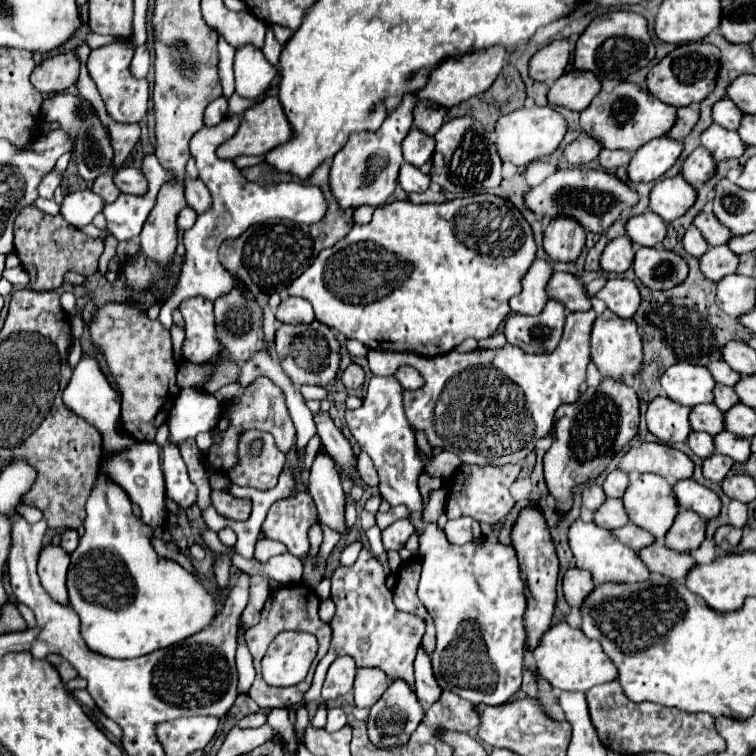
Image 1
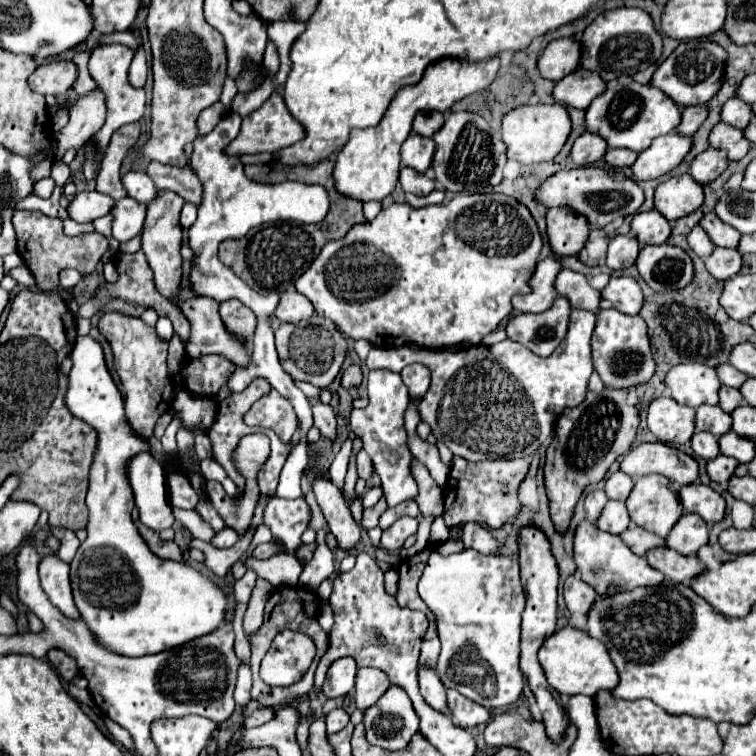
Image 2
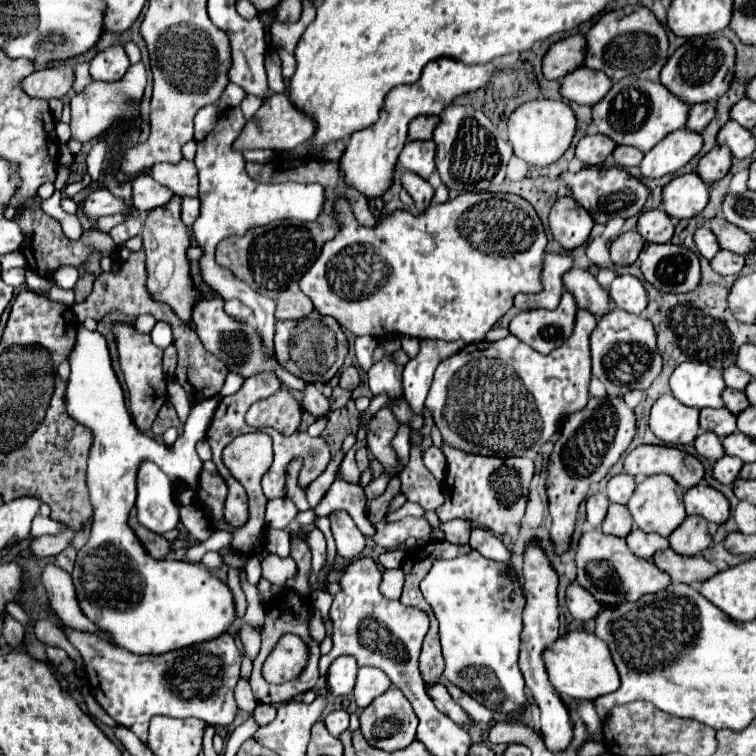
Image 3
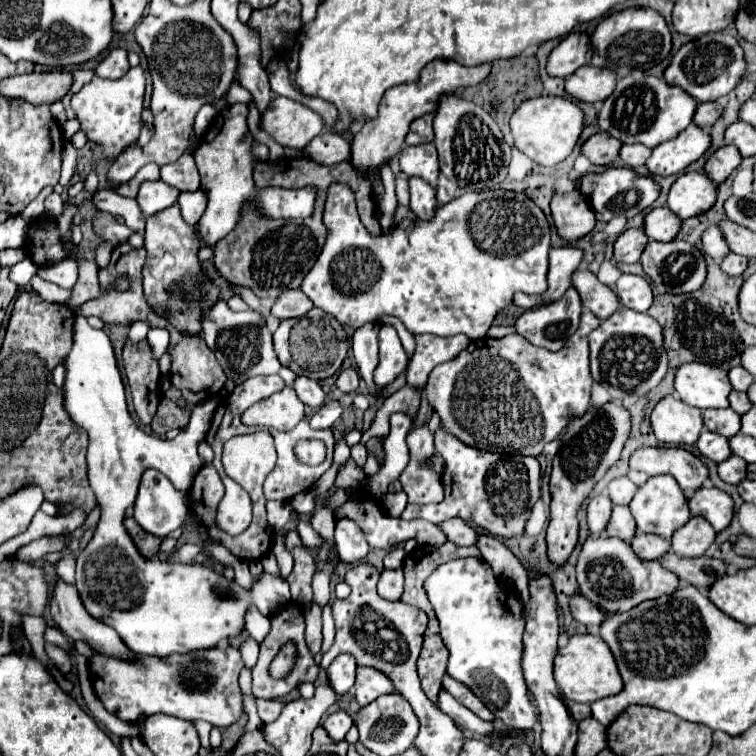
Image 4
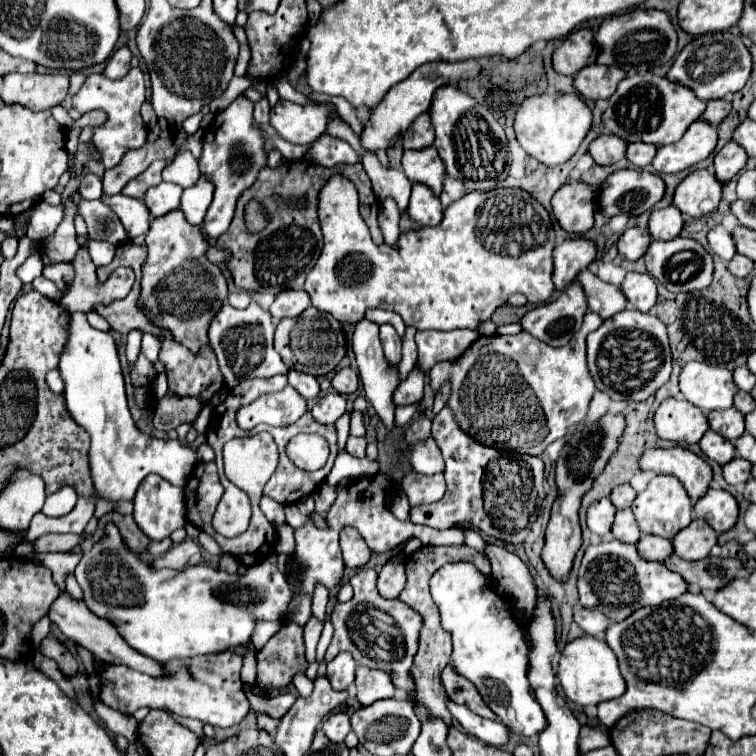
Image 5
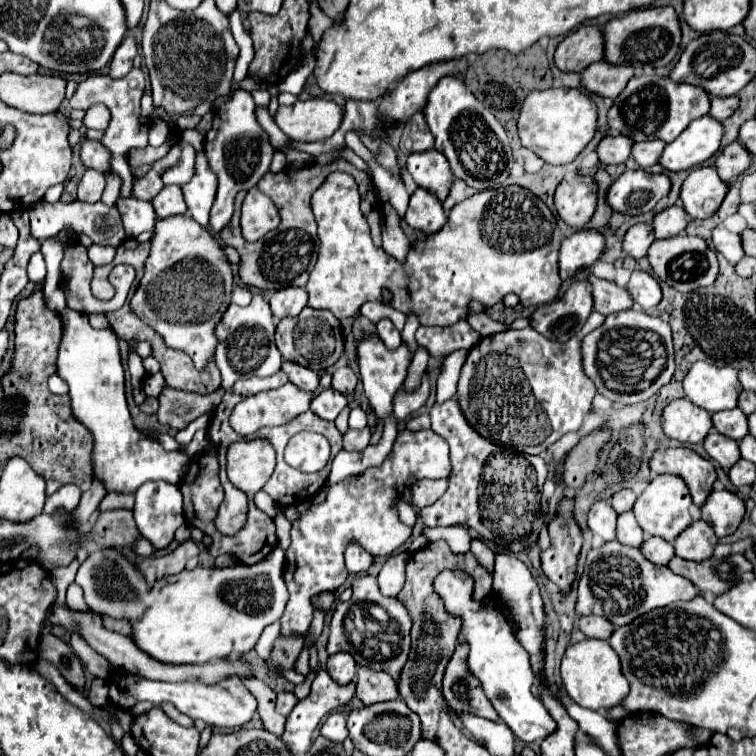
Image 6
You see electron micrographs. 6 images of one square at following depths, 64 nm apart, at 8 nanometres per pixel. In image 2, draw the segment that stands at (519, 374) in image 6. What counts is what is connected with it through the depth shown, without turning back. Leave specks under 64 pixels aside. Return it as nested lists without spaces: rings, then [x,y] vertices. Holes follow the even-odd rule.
[[[572,310],[568,336],[560,346],[548,356],[540,358],[522,344],[506,338],[494,346],[468,346],[462,350],[432,352],[422,348],[420,352],[400,346],[400,348],[372,348],[366,359],[369,370],[388,369],[399,373],[408,364],[422,362],[432,370],[432,384],[420,402],[420,418],[430,424],[432,434],[452,450],[454,456],[466,460],[510,460],[510,458],[530,458],[542,442],[552,434],[554,422],[566,408],[576,408],[586,400],[586,386],[592,374],[590,358],[590,336],[596,324],[596,316],[588,310]]]

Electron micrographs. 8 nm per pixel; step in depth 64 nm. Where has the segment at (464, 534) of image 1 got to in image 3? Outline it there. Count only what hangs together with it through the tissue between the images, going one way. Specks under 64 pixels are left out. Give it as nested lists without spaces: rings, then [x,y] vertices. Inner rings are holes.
[[[474,528],[474,530],[472,530],[470,546],[472,546],[474,550],[478,550],[484,558],[490,558],[490,560],[494,560],[494,562],[504,562],[504,564],[512,566],[510,550],[502,544],[502,540],[500,540],[498,536],[494,536],[494,534],[488,532],[488,530]]]

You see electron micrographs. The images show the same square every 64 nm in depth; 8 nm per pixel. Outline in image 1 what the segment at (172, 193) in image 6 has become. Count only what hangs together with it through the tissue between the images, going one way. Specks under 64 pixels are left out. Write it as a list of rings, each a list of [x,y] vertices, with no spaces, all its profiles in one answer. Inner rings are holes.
[[[120,168],[116,174],[116,186],[124,192],[124,194],[136,194],[142,196],[148,192],[148,180],[144,178],[144,174],[136,168]]]

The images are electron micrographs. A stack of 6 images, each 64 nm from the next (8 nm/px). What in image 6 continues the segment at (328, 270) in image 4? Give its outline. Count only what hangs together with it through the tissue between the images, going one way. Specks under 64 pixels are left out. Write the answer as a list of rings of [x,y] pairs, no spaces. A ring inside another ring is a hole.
[[[332,172],[324,184],[312,194],[312,210],[318,224],[318,262],[310,272],[306,284],[308,304],[312,308],[330,310],[336,318],[352,318],[358,314],[364,302],[382,302],[382,288],[390,288],[394,298],[392,306],[404,314],[416,312],[424,326],[450,326],[466,316],[466,304],[480,300],[486,308],[502,302],[506,294],[516,294],[522,306],[542,306],[558,296],[562,278],[558,274],[558,250],[562,242],[562,230],[552,210],[530,190],[522,186],[506,186],[498,190],[482,190],[464,202],[456,204],[448,216],[446,226],[428,236],[424,242],[412,246],[408,260],[402,264],[388,256],[382,248],[376,248],[370,238],[370,228],[360,212],[358,185],[350,174]]]

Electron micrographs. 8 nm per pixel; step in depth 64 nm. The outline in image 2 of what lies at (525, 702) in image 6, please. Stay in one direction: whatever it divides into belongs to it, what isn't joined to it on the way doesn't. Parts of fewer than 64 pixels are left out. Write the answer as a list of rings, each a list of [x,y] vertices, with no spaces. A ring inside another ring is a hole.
[[[470,548],[452,556],[432,552],[418,592],[438,622],[442,652],[436,674],[442,684],[488,710],[516,704],[524,688],[518,660],[520,614],[526,600],[518,562],[508,556],[484,556]]]

